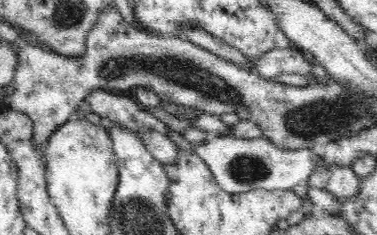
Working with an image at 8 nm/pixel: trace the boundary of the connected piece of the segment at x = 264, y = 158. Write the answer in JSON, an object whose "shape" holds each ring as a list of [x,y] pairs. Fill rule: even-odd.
{"shape":[[[210,136],[203,144],[195,144],[197,153],[210,168],[221,190],[227,193],[245,193],[253,190],[292,190],[309,180],[309,174],[317,168],[321,155],[313,148],[287,150],[277,148],[267,138],[231,138],[229,136]]]}

